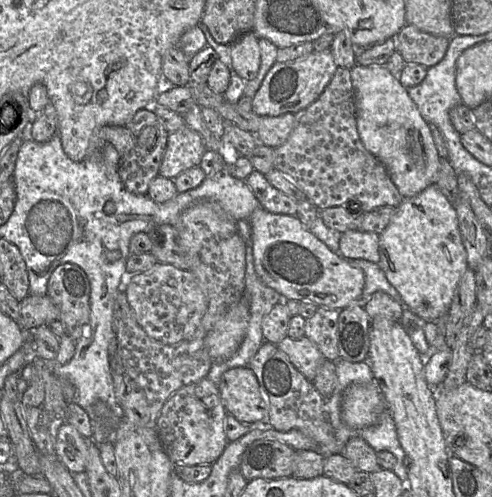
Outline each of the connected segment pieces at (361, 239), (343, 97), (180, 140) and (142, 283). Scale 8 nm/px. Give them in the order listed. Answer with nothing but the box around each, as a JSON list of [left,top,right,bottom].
[[339,230,380,264],[274,67,403,214],[158,126,205,179],[123,262,206,345]]

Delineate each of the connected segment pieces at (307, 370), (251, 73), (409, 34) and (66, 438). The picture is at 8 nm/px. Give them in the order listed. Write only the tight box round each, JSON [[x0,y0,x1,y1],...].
[[277,337,327,381],[229,30,261,81],[394,24,450,68],[56,422,88,474]]

